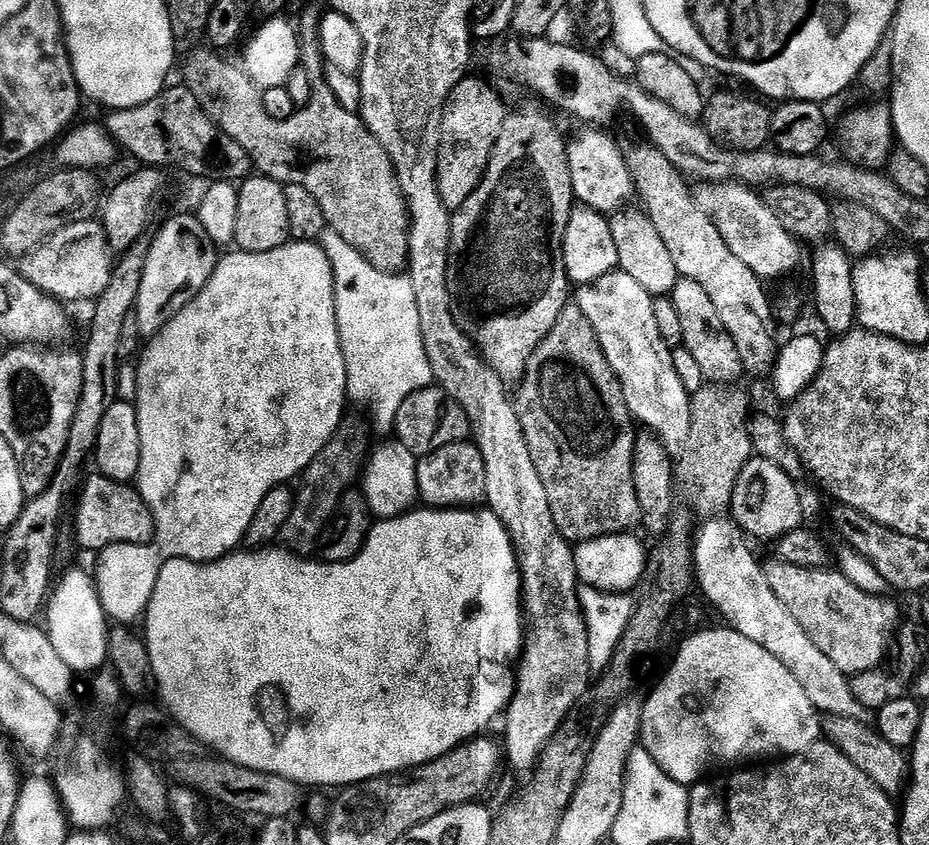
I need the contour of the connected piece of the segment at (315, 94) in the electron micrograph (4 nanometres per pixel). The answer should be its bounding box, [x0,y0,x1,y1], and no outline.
[182,8,408,274]

